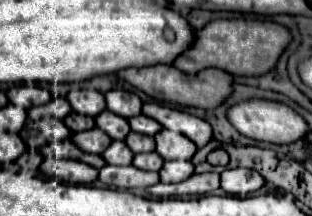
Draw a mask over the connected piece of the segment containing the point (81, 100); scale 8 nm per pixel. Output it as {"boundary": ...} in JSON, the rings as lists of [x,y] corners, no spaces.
{"boundary":[[[71,90],[67,100],[75,112],[85,116],[97,116],[105,110],[105,96],[97,90]]]}

